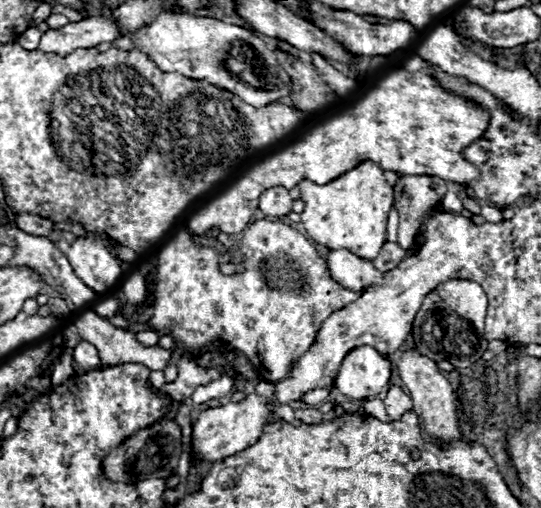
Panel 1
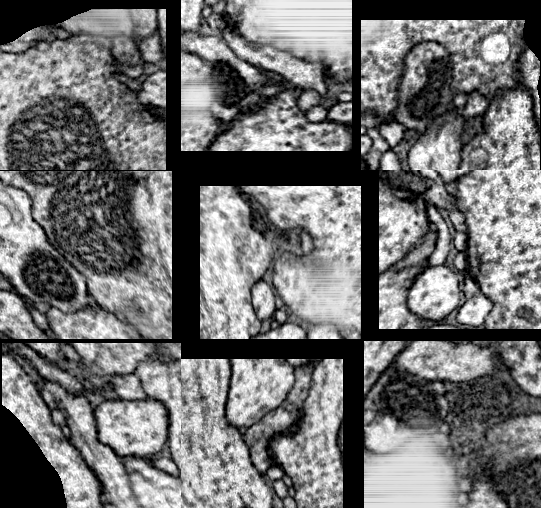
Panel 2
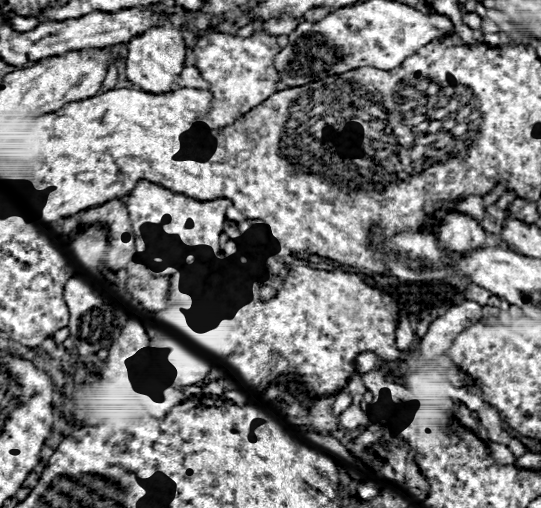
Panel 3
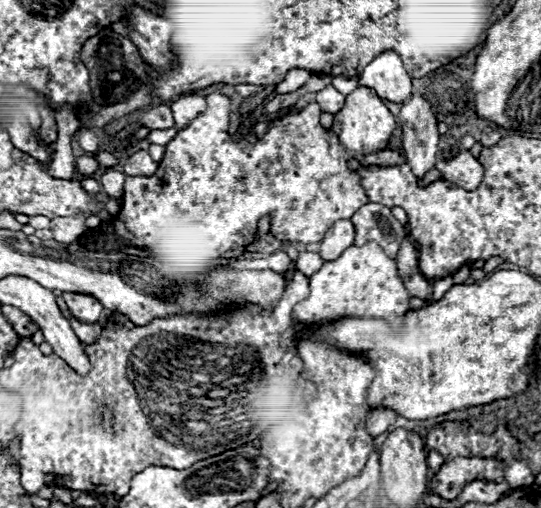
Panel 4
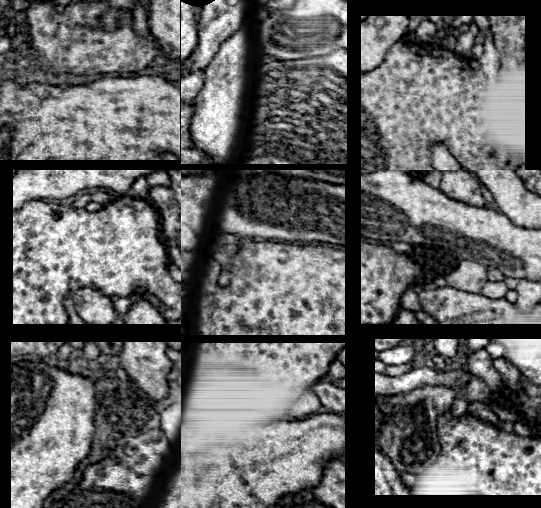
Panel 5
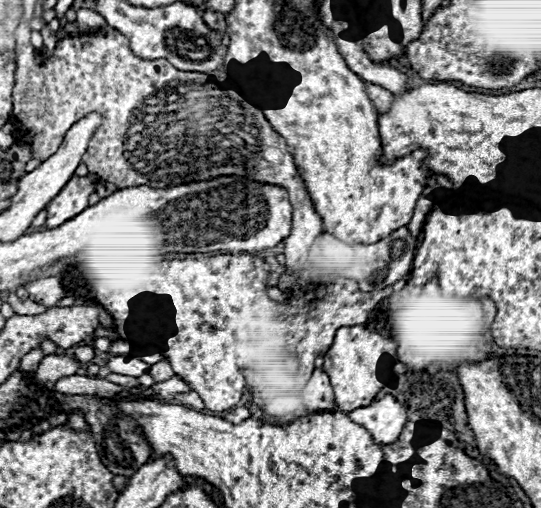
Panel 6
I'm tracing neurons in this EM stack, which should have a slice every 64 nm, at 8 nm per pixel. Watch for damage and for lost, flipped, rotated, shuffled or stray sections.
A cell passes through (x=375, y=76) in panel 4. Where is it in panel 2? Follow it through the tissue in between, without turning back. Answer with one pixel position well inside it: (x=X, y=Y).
(x=475, y=307)

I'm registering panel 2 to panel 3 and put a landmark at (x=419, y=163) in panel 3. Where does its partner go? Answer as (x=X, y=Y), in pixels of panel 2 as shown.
(x=95, y=143)

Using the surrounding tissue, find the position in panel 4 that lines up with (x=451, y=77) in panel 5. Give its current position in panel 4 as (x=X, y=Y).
(x=69, y=463)

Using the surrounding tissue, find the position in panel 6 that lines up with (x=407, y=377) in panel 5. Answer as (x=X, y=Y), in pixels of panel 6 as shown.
(x=124, y=388)

